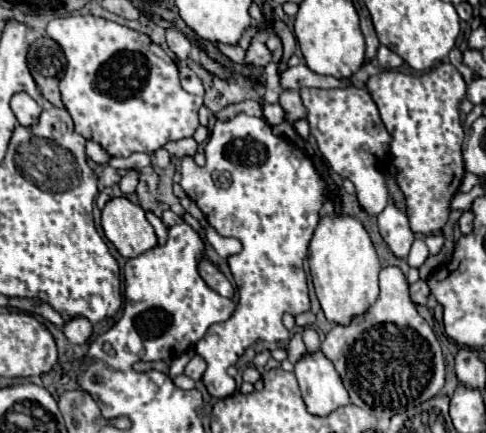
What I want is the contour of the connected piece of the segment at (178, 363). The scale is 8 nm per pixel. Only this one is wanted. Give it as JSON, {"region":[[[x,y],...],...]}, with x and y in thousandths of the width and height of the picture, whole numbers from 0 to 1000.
{"region":[[[381,813],[377,820],[370,820],[368,824],[360,824],[350,843],[348,850],[348,871],[352,875],[364,871],[366,866],[374,864],[379,859],[379,850],[385,843],[385,838],[391,834],[395,824],[395,813]]]}

